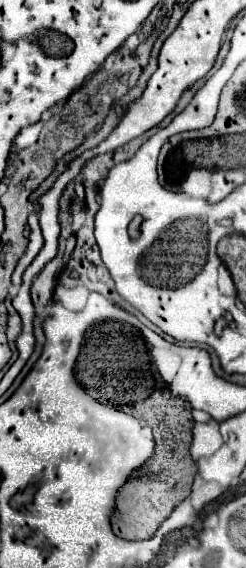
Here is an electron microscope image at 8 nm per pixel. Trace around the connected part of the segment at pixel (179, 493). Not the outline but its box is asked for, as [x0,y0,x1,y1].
[111,394,197,540]

